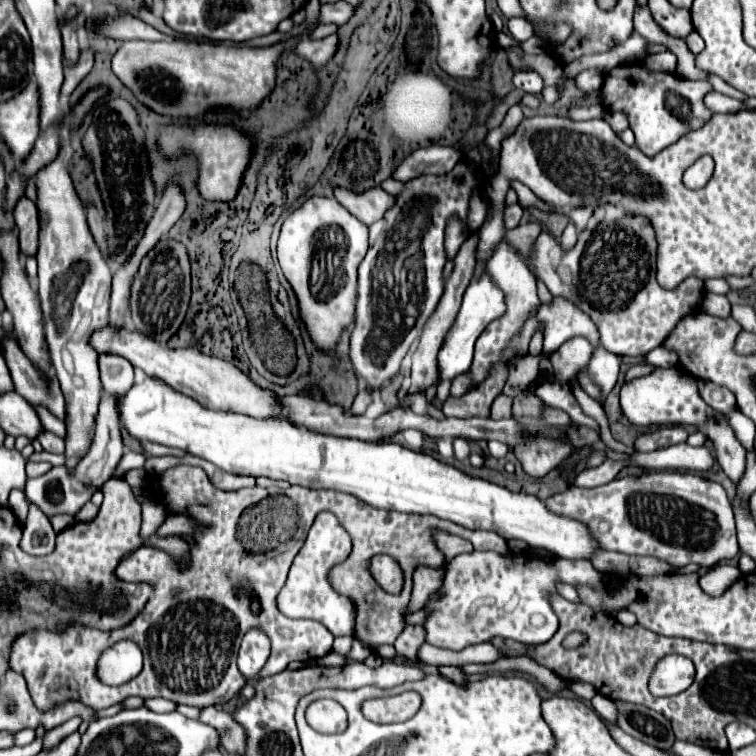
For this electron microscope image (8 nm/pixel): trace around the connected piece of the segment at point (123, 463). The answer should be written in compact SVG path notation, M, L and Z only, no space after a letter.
M124 452L124 456L122 456L122 460L118 462L116 472L114 472L112 478L124 478L128 470L132 470L132 468L142 468L144 462L146 462L146 456L144 456L144 454L138 454L138 452Z

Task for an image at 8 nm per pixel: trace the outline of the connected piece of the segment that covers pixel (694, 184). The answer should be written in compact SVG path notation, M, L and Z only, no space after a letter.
M702 156L684 172L684 184L692 190L704 188L712 174L714 174L714 160L710 156Z

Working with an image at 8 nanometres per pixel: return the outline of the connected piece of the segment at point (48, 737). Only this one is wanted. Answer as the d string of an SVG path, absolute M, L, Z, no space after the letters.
M74 718L74 720L70 720L70 722L66 722L66 724L62 724L62 726L54 728L54 730L50 730L50 732L46 732L46 734L44 734L44 748L42 748L42 750L52 750L52 748L56 748L66 736L70 736L72 732L76 732L78 726L80 726L80 718Z

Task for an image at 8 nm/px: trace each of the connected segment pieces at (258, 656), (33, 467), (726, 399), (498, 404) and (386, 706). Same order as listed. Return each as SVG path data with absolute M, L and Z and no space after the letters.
M248 630L242 646L240 646L240 654L238 654L238 668L244 676L258 676L260 668L265 665L271 653L271 643L269 638L260 632L260 630Z
M28 462L28 464L26 464L26 472L28 472L30 478L42 476L42 474L46 474L50 468L52 468L52 466L46 464L46 462Z
M698 380L698 388L700 388L700 396L718 412L732 412L736 408L736 398L728 388L716 386L714 382L706 382L706 380Z
M506 394L496 396L492 404L492 418L500 420L500 418L510 418L510 416L512 416L512 398Z
M404 692L392 698L368 700L362 706L362 712L368 720L374 722L402 722L412 718L420 708L420 696L416 692Z

